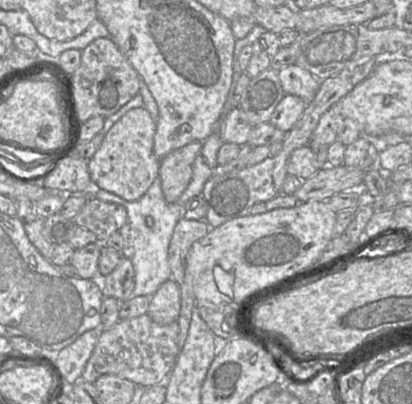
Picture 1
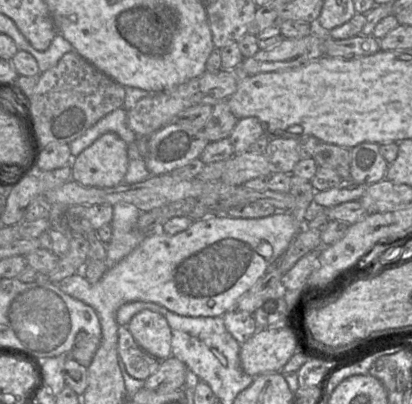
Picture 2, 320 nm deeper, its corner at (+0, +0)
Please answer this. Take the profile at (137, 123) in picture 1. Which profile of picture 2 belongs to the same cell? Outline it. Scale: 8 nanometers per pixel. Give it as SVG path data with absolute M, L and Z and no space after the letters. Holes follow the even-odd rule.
M108 132L72 159L71 178L83 186L115 187L123 182L128 164L128 144Z

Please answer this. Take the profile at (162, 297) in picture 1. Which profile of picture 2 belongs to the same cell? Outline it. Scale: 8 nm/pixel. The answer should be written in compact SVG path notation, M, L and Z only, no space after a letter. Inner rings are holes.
M144 309L135 314L127 328L136 343L158 360L172 356L172 332L166 318L154 311Z

